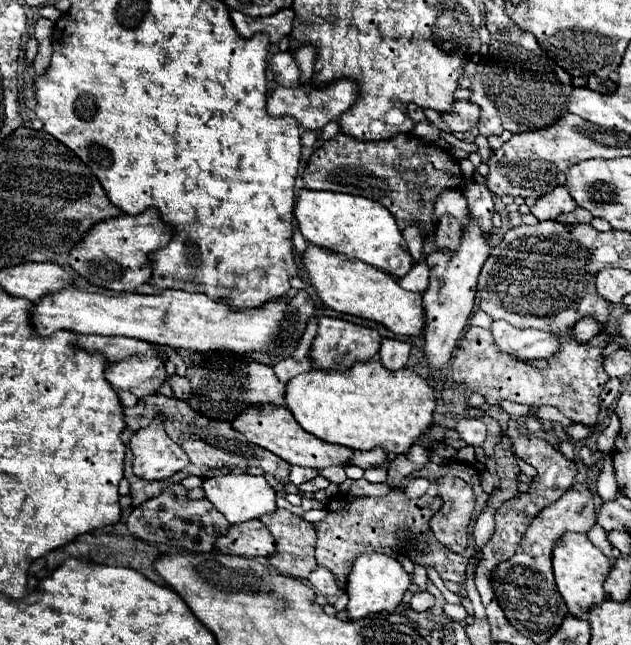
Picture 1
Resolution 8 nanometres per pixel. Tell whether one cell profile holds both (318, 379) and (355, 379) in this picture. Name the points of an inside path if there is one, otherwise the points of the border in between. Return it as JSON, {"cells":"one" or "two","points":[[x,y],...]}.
{"cells":"one","points":[[337,382]]}

